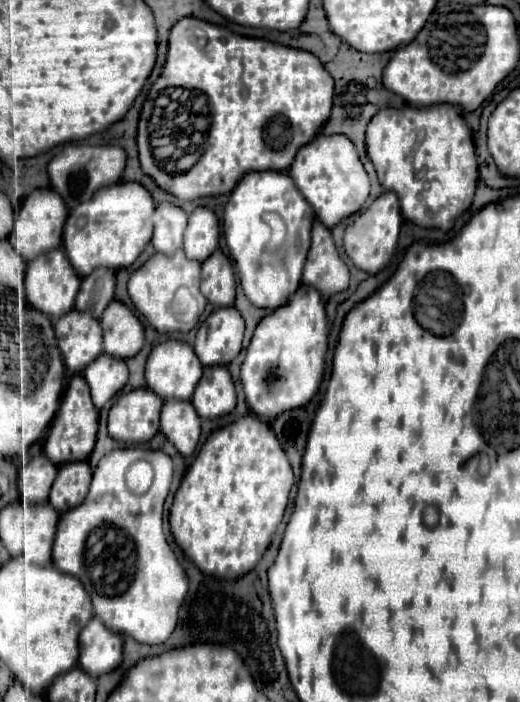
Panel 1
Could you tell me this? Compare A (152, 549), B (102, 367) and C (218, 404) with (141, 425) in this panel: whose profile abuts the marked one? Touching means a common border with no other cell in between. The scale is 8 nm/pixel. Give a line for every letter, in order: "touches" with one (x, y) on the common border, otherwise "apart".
A: touches (134, 443)
B: touches (115, 396)
C: apart

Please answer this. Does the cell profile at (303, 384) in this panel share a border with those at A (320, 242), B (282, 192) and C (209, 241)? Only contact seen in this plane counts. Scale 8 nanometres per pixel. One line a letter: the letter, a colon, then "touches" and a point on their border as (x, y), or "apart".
A: touches (314, 290)
B: touches (289, 298)
C: apart

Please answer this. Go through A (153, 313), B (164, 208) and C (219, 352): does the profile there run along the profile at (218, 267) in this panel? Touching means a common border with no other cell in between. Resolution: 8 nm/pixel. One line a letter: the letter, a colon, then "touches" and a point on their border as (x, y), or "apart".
A: touches (199, 284)
B: apart
C: touches (224, 306)

